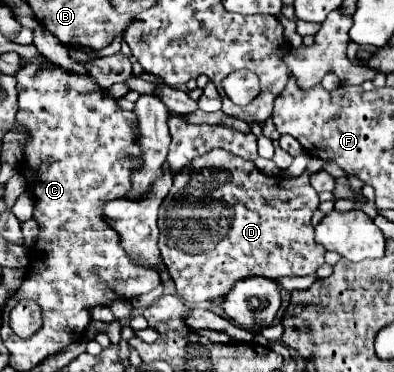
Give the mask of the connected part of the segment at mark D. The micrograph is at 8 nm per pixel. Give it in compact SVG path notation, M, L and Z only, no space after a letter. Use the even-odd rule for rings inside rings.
M214 149L208 155L196 157L174 177L174 185L158 211L158 247L166 269L176 285L176 293L186 303L200 303L226 295L232 285L250 275L282 279L288 275L312 275L324 265L322 245L314 241L310 219L318 207L318 193L310 187L308 175L300 177L268 177L260 173L252 161L232 155L224 149Z

